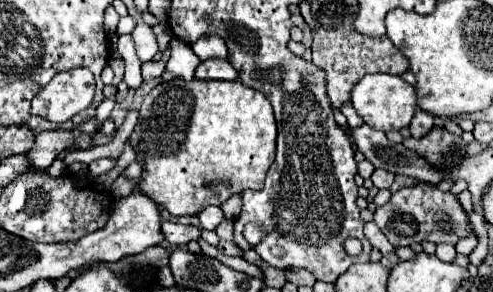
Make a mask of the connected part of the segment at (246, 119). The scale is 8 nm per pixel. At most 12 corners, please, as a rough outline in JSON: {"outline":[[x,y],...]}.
{"outline":[[241,81],[151,89],[143,195],[197,215],[261,189],[277,123]]}

